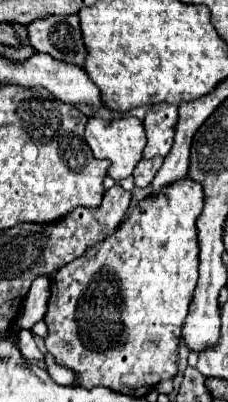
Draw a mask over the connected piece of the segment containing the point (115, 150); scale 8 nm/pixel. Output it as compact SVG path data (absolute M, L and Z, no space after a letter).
M92 117L86 123L86 143L88 143L88 147L96 159L108 159L110 161L108 175L114 181L120 181L128 175L132 175L136 163L142 159L142 151L146 147L146 133L144 133L142 121L136 117L120 117L114 121L104 121L104 119Z

